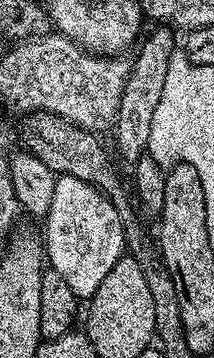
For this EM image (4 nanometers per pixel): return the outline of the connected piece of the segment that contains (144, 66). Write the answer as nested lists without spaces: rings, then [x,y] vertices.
[[[164,24],[154,28],[156,29],[151,32],[150,36],[141,41],[143,44],[136,58],[134,57],[131,61],[129,77],[125,82],[125,92],[121,94],[120,106],[114,123],[116,146],[121,156],[128,162],[127,165],[130,166],[147,153],[148,139],[152,132],[153,111],[156,110],[161,91],[164,90],[165,75],[168,74],[171,58],[176,54],[173,29]]]

